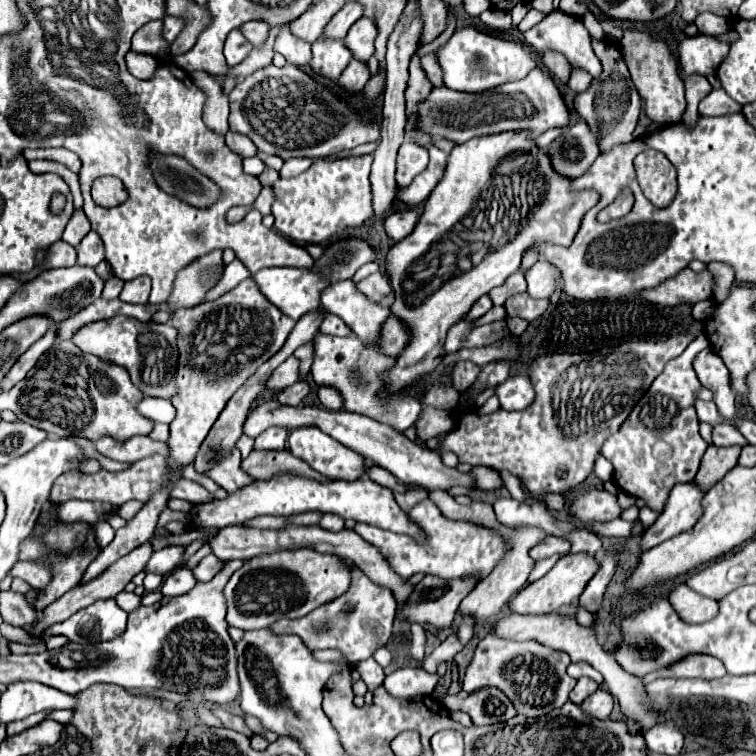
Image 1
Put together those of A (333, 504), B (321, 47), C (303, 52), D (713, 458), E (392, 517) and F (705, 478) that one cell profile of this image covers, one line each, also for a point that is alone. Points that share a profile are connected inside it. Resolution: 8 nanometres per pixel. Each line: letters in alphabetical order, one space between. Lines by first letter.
A E
B
C
D F

